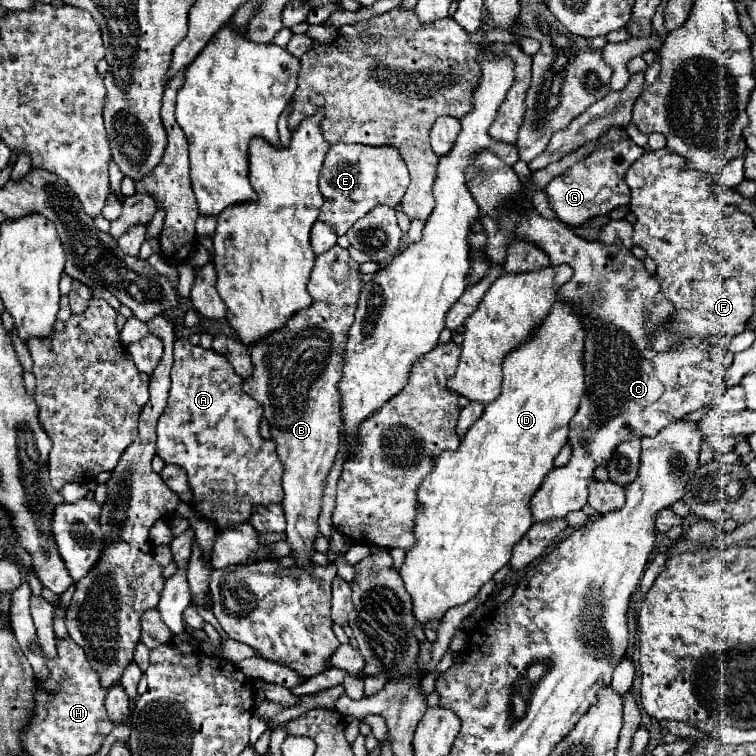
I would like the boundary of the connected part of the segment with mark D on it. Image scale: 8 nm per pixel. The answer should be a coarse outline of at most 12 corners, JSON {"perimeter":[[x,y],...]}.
{"perimeter":[[556,298],[502,394],[416,490],[398,570],[420,624],[532,526],[584,392]]}

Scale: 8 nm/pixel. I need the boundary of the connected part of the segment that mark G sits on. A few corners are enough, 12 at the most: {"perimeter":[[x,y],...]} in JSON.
{"perimeter":[[624,128],[546,186],[568,226],[630,204],[624,176],[644,154]]}

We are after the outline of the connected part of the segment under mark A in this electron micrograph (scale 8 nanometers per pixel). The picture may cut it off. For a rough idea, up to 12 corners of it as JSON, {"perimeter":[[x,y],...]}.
{"perimeter":[[174,343],[156,454],[204,520],[280,504],[262,408],[228,360]]}

